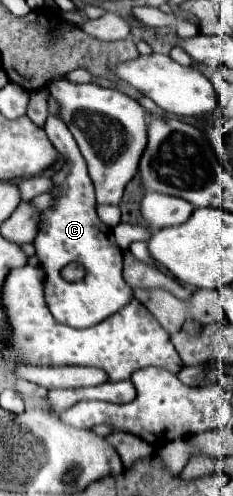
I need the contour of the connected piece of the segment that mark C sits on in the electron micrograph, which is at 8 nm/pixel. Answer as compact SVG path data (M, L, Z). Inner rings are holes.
M49 115L43 125L49 141L63 153L65 165L63 169L53 177L57 189L55 195L55 207L49 211L43 211L41 223L39 223L39 235L35 237L35 249L37 257L47 273L45 279L45 299L53 313L53 317L59 323L83 329L95 323L101 323L121 307L125 307L133 291L123 279L123 251L115 243L113 229L107 227L95 213L95 189L91 183L91 177L87 173L87 163L67 129L67 125L57 117ZM69 263L81 263L85 269L85 277L81 281L65 281L61 277L61 269Z

